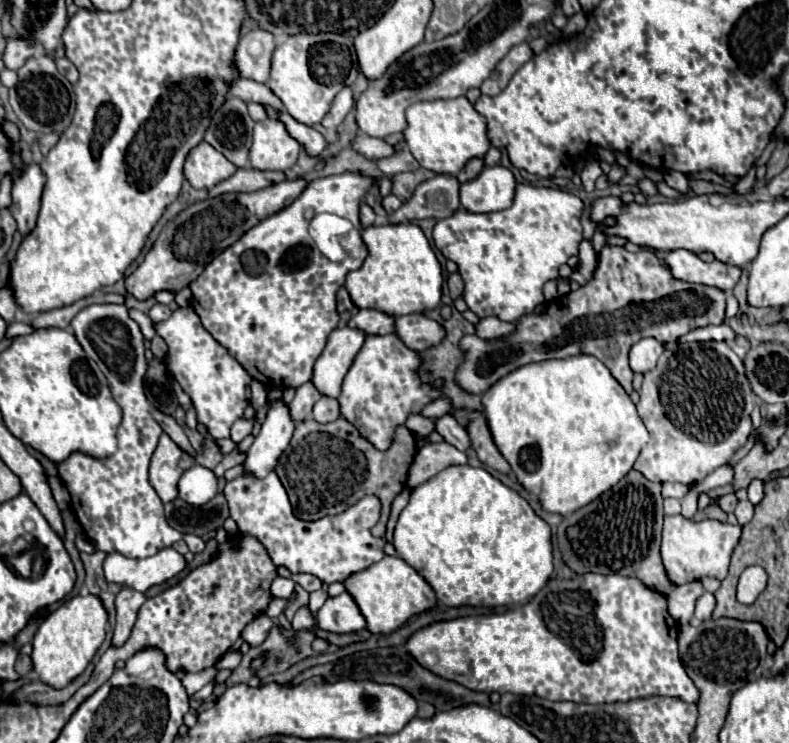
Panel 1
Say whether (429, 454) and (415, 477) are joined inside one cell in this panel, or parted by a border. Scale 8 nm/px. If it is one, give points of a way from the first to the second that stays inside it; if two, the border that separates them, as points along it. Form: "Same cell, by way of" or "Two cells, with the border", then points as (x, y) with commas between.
Same cell, by way of (421, 464)

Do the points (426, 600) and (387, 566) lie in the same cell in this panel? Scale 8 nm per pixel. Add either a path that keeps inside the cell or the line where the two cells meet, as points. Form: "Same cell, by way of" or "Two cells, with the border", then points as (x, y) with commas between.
Same cell, by way of (425, 600), (405, 582), (389, 578)

